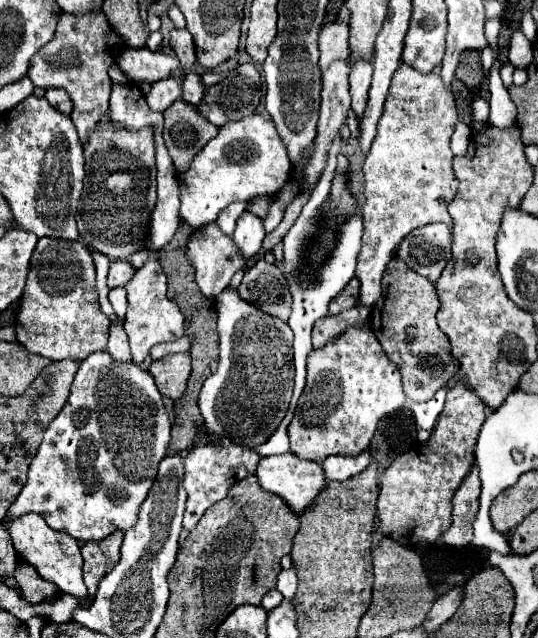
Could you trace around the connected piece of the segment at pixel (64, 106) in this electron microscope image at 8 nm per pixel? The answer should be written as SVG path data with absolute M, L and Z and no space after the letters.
M46 89L46 95L44 97L50 101L50 105L54 109L62 111L64 115L70 115L72 101L70 101L70 97L68 97L68 93L64 89Z

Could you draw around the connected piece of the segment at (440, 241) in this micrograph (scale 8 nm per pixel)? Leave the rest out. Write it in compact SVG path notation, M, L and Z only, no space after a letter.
M424 225L406 235L396 249L396 257L418 275L438 281L442 269L450 259L450 227Z

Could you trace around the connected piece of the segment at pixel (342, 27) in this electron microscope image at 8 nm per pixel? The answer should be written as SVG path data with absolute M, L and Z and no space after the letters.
M328 23L320 29L318 37L318 49L320 49L320 71L328 71L332 61L336 59L348 59L348 25L346 23Z

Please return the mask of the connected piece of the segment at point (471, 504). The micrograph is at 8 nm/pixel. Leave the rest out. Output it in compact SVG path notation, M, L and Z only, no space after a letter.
M476 467L458 487L452 499L452 525L442 535L442 541L450 547L466 547L472 539L472 521L478 507L480 495L480 479Z

